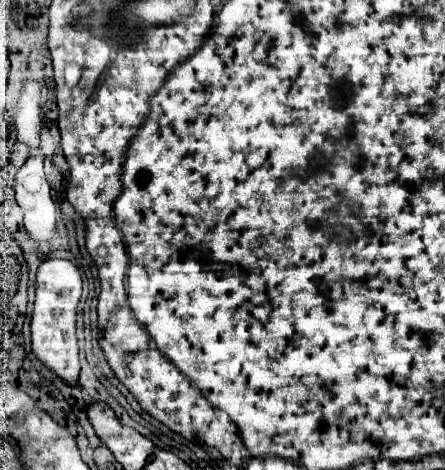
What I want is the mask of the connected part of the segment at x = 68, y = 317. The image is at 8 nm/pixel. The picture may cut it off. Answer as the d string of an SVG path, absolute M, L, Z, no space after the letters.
M50 258L38 266L36 272L36 300L30 322L32 332L32 352L46 364L56 376L66 384L74 386L78 382L80 358L78 358L78 338L76 338L76 306L82 294L82 278L78 268L70 260Z

